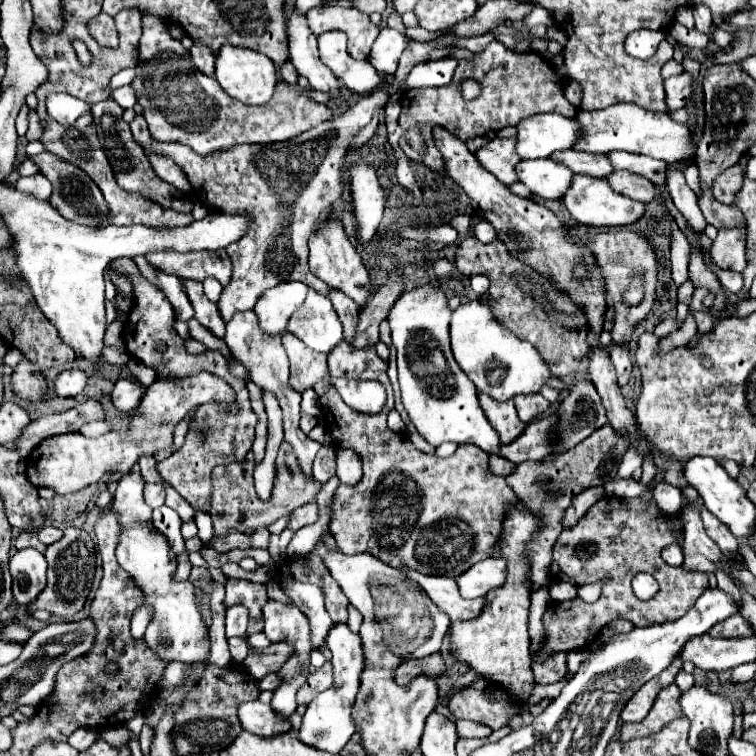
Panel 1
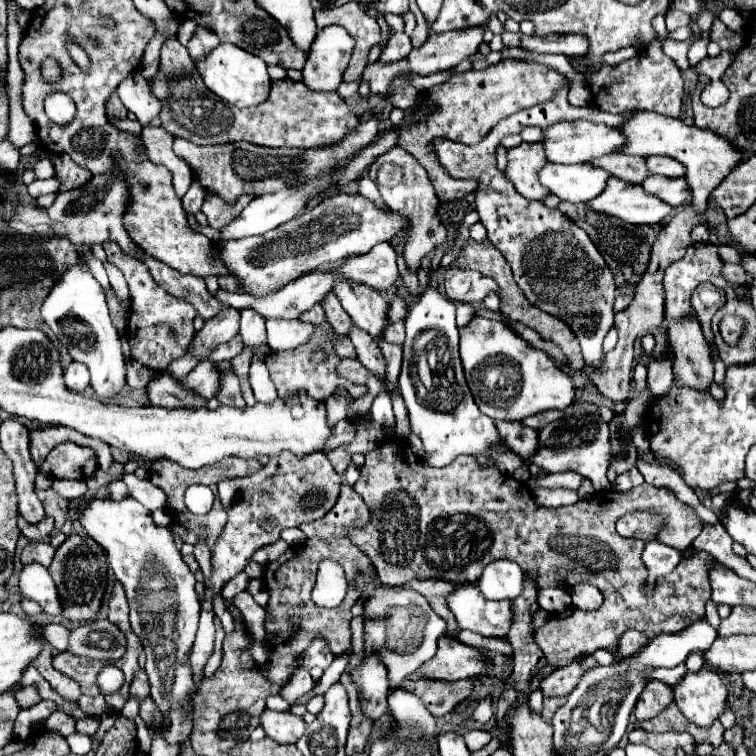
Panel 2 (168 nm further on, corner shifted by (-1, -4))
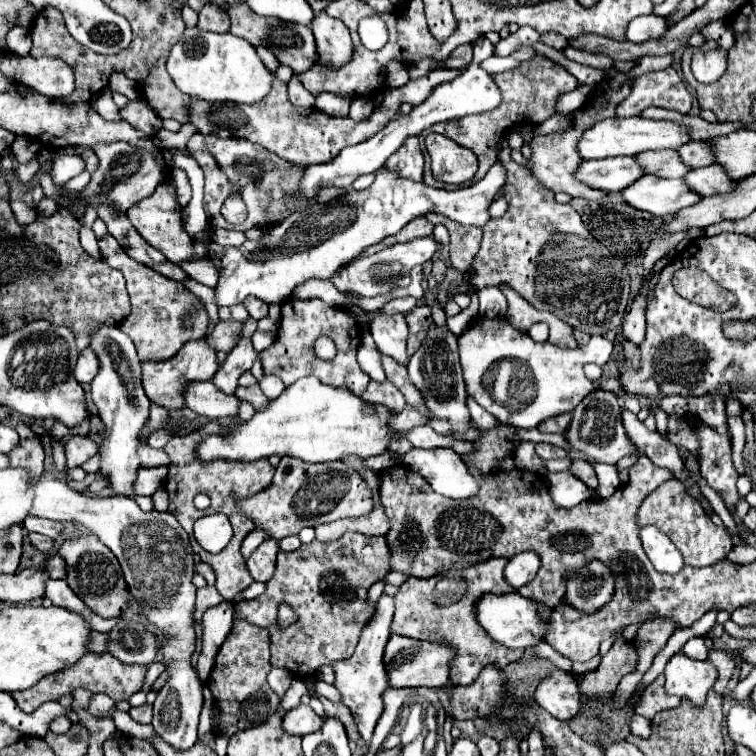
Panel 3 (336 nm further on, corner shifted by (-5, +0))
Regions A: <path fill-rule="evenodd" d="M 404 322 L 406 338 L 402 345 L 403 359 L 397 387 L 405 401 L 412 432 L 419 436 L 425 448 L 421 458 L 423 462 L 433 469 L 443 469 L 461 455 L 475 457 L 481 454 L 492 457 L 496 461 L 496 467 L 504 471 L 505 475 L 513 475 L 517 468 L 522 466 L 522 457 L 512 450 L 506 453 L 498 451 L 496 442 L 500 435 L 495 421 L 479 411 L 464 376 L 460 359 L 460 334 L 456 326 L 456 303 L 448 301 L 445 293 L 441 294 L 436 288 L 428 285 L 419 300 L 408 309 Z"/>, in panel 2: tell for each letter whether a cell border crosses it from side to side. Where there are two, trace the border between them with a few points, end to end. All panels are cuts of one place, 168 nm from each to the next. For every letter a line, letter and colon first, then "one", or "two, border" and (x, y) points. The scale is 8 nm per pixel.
A: one

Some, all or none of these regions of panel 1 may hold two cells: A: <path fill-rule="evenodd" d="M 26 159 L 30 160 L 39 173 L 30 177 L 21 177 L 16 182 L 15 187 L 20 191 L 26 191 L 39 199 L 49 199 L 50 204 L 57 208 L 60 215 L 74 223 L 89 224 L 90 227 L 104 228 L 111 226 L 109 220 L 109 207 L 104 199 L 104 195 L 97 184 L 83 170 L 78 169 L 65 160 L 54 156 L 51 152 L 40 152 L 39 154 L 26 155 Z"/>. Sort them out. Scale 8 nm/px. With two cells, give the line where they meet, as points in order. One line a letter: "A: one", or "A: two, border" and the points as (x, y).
A: two, border (39, 173), (49, 181), (52, 187), (49, 199)

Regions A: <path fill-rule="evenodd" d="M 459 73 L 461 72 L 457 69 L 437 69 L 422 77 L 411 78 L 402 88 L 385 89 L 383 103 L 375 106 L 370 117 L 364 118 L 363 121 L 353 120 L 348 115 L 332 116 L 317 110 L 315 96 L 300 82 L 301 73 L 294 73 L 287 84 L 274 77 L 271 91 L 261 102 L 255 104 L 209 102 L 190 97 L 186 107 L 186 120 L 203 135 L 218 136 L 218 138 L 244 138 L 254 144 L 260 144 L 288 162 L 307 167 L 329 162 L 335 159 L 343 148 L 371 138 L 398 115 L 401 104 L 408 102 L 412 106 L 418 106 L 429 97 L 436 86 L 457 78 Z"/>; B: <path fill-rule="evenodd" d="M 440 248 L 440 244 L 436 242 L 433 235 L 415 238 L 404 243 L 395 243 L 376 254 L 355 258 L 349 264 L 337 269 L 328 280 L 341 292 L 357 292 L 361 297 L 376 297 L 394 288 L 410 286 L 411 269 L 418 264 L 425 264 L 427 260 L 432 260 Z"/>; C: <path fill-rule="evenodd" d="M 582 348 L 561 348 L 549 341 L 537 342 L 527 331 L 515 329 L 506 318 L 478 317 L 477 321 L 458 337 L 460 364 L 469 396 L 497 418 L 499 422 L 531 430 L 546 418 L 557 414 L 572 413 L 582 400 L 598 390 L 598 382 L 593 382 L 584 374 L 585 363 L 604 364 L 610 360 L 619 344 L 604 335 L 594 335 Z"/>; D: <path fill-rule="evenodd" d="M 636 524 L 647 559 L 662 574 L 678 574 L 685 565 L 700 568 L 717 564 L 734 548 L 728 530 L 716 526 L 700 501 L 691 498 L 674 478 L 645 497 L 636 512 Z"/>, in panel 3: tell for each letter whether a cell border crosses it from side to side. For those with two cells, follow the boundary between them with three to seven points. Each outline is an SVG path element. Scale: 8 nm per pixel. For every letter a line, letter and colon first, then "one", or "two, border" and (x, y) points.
A: two, border (287, 84), (286, 92), (292, 103), (314, 108)
B: one
C: one
D: two, border (639, 527), (654, 525), (660, 529), (676, 547), (685, 564)

